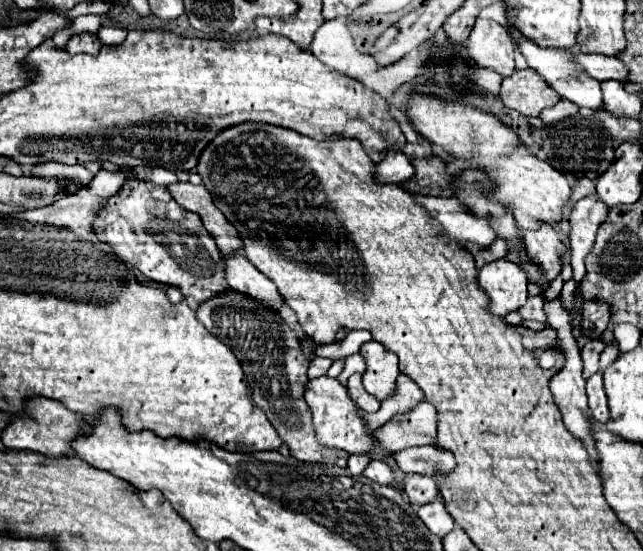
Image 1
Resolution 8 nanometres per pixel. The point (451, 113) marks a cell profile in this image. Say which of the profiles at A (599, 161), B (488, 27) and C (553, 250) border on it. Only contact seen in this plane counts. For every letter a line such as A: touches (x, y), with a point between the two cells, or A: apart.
A: touches (555, 168)
B: apart
C: touches (536, 228)

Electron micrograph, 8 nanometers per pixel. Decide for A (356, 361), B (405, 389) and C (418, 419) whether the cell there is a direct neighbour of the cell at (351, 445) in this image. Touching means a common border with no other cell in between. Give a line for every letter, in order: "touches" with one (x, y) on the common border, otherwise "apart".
A: touches (341, 383)
B: touches (363, 421)
C: touches (375, 439)

